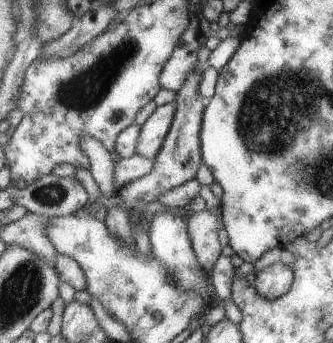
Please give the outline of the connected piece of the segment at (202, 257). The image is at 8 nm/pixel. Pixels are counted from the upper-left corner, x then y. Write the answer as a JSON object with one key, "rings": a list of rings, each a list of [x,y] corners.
{"rings":[[[204,209],[191,213],[187,220],[187,230],[191,246],[195,251],[201,268],[210,279],[212,270],[221,255],[222,247],[218,240],[218,230],[222,228],[221,211],[215,212]]]}

